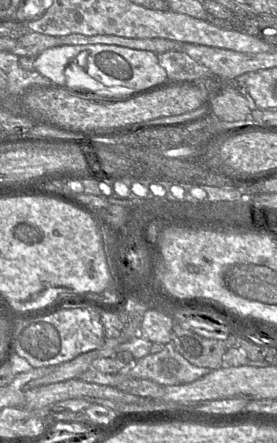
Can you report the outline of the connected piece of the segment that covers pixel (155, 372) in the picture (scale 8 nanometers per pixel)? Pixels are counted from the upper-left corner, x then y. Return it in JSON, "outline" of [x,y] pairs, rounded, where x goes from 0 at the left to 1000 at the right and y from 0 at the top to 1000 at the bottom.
{"outline":[[[625,747],[621,767],[585,792],[491,810],[458,835],[487,853],[534,856],[585,871],[690,865],[765,837],[690,822],[632,790]]]}

